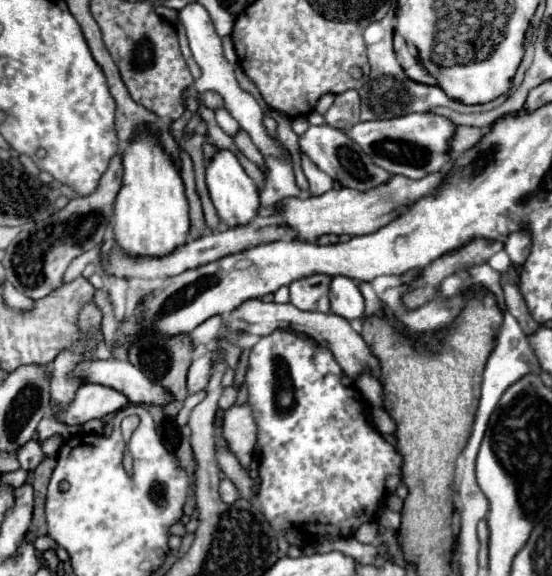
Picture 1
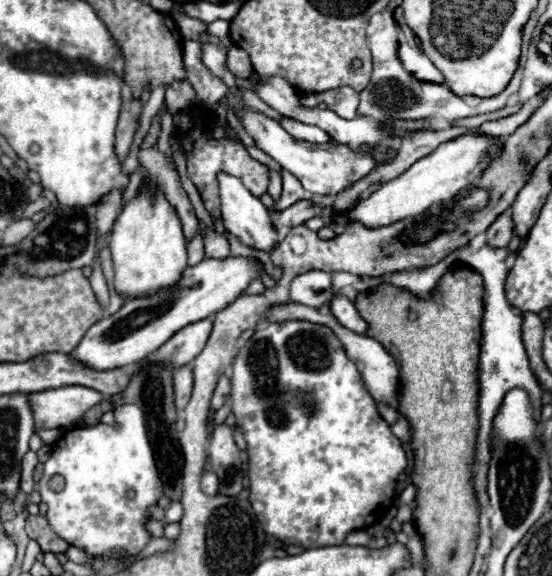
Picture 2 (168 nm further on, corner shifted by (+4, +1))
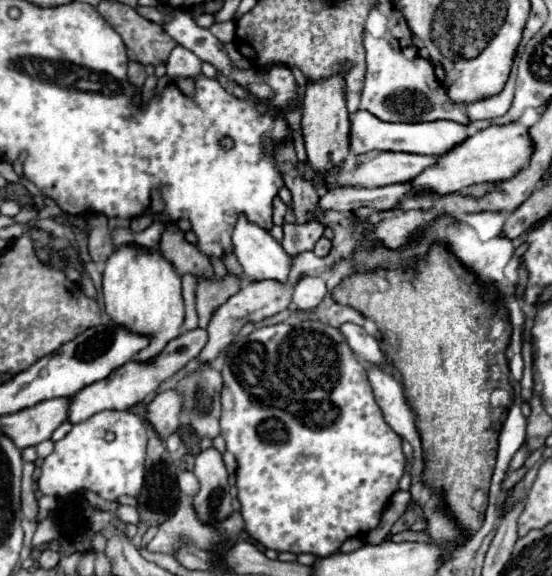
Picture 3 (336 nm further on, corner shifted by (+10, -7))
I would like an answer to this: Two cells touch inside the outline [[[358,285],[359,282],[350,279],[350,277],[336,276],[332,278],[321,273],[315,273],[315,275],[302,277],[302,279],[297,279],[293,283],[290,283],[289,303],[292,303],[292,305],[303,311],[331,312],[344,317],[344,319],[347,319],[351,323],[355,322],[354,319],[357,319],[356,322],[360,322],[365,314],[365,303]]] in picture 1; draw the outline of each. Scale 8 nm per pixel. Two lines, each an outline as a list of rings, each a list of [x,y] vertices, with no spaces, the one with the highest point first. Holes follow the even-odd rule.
[[[321,273],[297,279],[289,285],[289,303],[303,311],[331,312],[329,299],[331,281],[332,277]]]
[[[350,277],[332,278],[329,292],[331,313],[344,317],[347,321],[360,322],[364,316],[365,303],[359,288],[359,282]]]

